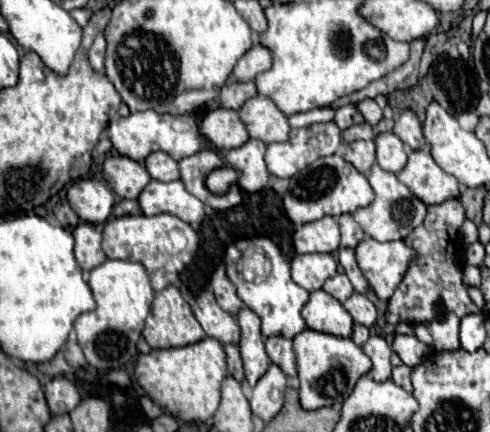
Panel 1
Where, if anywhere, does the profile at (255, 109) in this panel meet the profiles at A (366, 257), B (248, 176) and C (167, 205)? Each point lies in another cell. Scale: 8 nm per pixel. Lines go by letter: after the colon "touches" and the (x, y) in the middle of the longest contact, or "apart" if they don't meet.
A: apart
B: touches (259, 139)
C: apart

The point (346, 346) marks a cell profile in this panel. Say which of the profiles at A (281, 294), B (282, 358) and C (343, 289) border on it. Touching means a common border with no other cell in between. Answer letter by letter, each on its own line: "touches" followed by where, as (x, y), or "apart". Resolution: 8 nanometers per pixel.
A: touches (300, 331)
B: touches (295, 358)
C: apart

